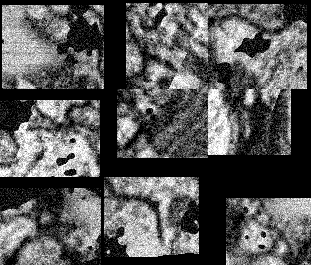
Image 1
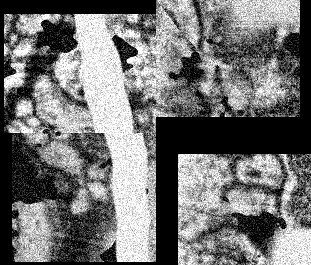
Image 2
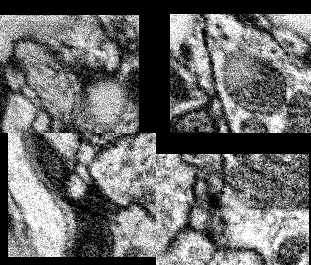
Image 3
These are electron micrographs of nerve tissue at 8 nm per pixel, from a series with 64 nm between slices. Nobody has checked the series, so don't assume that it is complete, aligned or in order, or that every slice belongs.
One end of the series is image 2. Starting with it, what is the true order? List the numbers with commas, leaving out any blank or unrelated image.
2, 3, 1

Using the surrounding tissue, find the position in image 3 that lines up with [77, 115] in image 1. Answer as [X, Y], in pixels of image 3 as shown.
[195, 124]

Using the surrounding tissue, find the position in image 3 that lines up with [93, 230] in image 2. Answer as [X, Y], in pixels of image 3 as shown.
[92, 208]

